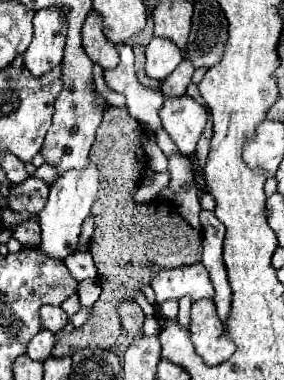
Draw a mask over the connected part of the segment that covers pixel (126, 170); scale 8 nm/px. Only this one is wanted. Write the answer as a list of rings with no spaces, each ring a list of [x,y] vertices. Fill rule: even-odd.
[[[110,108],[104,114],[102,126],[98,128],[92,158],[98,160],[100,168],[100,190],[92,206],[94,234],[90,240],[90,254],[98,266],[98,278],[102,294],[94,304],[94,314],[88,322],[70,334],[60,334],[52,356],[72,356],[82,348],[112,348],[120,336],[120,318],[116,314],[118,302],[134,298],[142,286],[150,284],[150,278],[160,268],[178,268],[200,262],[200,230],[192,228],[180,218],[174,204],[164,204],[164,212],[138,212],[134,204],[134,192],[138,190],[140,178],[148,168],[148,158],[140,144],[144,132],[142,126],[122,108]]]

